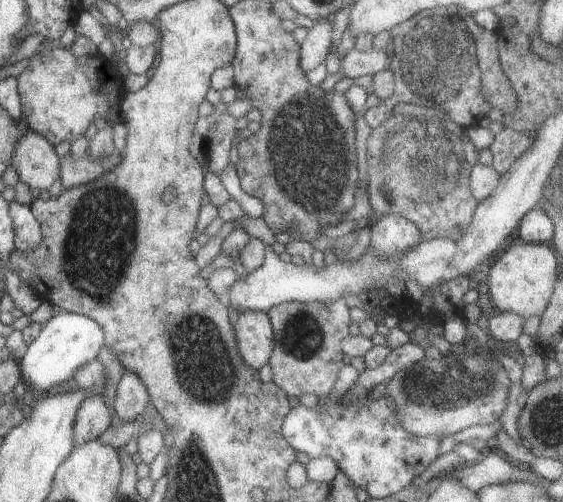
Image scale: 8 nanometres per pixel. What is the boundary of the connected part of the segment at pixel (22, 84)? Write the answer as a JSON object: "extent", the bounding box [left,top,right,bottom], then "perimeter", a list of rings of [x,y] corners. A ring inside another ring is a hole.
{"extent":[16,47,125,146],"perimeter":[[[52,47],[45,53],[35,53],[27,67],[16,76],[16,93],[20,97],[20,109],[26,118],[30,132],[42,135],[50,145],[55,146],[61,141],[69,144],[83,135],[94,119],[107,119],[110,109],[118,109],[119,100],[125,94],[122,78],[116,71],[116,61],[105,59],[99,53],[85,56],[74,56],[68,48]]]}

